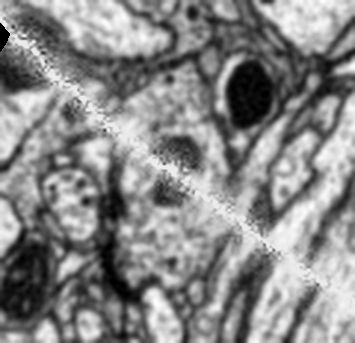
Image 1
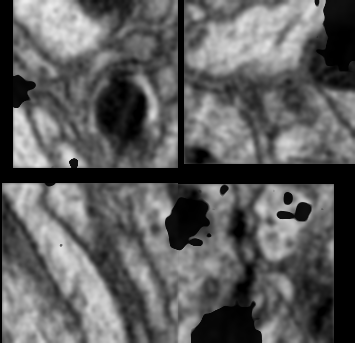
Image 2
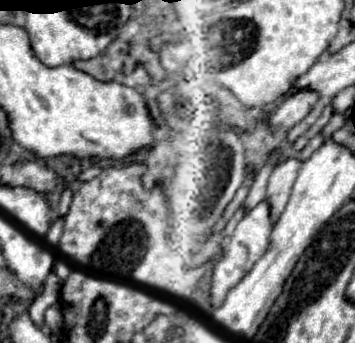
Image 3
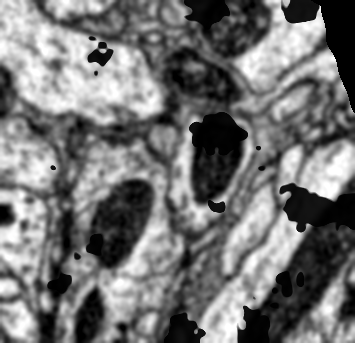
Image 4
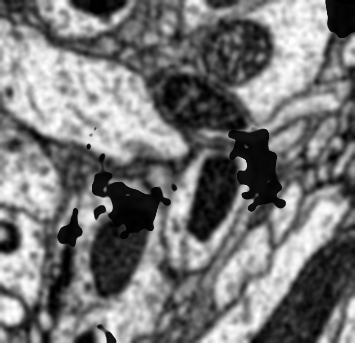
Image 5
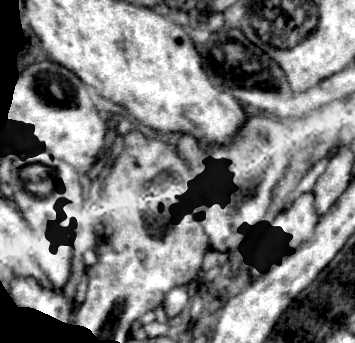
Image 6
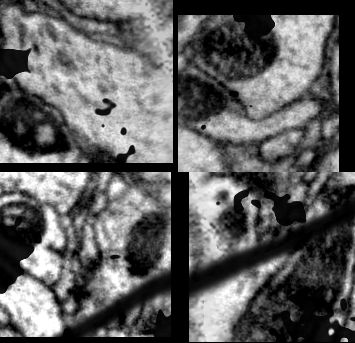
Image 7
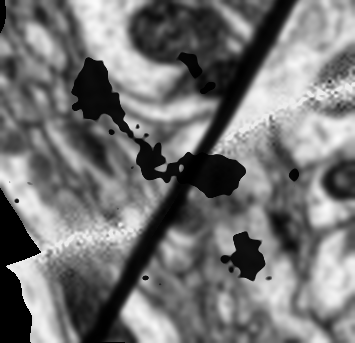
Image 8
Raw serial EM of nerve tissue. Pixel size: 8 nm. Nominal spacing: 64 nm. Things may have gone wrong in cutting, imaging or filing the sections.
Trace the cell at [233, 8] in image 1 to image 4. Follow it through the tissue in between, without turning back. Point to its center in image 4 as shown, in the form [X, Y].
[176, 14]

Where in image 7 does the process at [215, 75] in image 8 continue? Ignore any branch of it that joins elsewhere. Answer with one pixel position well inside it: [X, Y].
[200, 102]

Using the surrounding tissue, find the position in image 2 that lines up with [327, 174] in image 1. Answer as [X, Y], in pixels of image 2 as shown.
[30, 197]

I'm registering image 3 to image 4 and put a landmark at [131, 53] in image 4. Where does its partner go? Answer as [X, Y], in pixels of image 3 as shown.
[124, 92]

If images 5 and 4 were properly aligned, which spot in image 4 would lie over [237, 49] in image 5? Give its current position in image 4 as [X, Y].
[232, 22]

